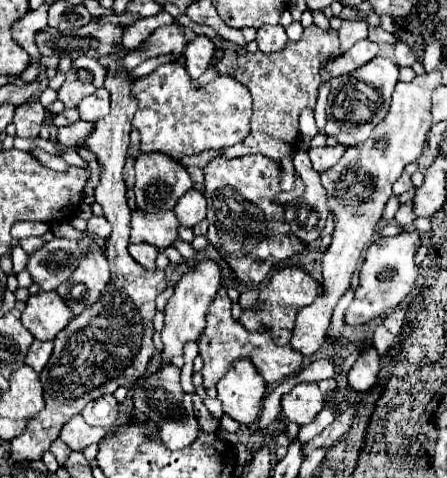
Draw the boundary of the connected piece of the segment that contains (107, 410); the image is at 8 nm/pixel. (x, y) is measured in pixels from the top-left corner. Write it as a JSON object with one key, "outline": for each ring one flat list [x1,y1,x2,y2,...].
{"outline":[[105,395,93,403,89,403,83,411,81,417,89,423,89,425,97,425,97,427,111,427,117,419,119,413,119,403,113,395]]}

